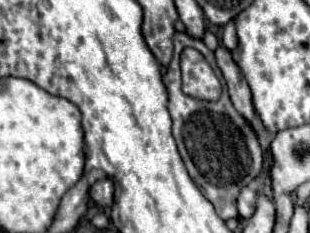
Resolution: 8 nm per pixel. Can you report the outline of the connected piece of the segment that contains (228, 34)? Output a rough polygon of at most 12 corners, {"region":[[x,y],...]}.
{"region":[[234,20],[224,26],[222,44],[234,50],[238,44]]}

